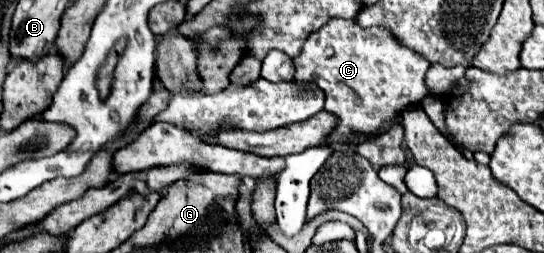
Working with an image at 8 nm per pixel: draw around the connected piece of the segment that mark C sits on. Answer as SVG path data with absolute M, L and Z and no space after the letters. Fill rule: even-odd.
M331 18L331 22L311 32L299 58L293 62L293 80L321 88L325 92L323 110L337 116L337 126L325 146L351 144L355 136L373 136L387 120L397 118L407 106L419 104L427 94L425 74L431 66L427 58L399 44L387 28L361 28L357 20L343 18Z

